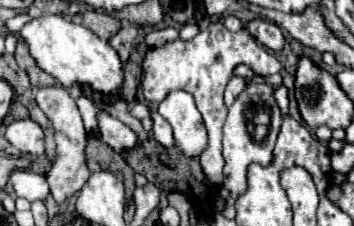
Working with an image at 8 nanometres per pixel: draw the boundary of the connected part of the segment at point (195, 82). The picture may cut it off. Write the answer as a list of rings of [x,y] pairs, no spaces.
[[[220,21],[208,25],[208,29],[200,31],[190,41],[176,39],[172,43],[164,43],[162,47],[148,49],[142,63],[142,69],[144,69],[142,93],[148,103],[160,103],[164,101],[164,97],[168,97],[170,91],[178,91],[178,89],[188,91],[196,99],[198,111],[202,113],[202,119],[210,137],[208,149],[200,157],[200,165],[208,181],[216,187],[220,187],[224,181],[224,175],[222,175],[222,169],[224,169],[222,125],[226,119],[224,89],[226,89],[226,83],[234,77],[236,65],[248,65],[254,73],[260,73],[260,75],[272,75],[280,71],[278,59],[266,53],[266,49],[262,49],[246,29],[232,33]]]

